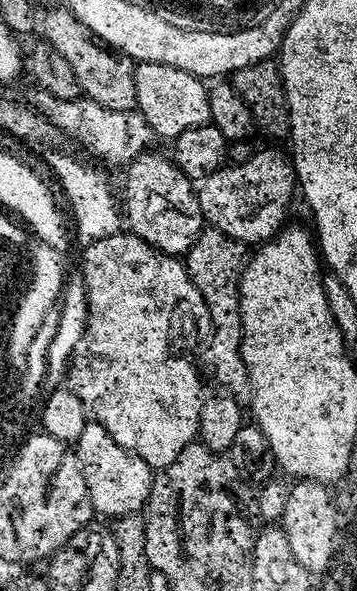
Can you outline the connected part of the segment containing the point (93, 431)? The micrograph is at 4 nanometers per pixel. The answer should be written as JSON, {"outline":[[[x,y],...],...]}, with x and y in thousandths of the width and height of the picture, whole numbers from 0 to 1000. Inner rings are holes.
{"outline":[[[244,714],[235,728],[224,728],[213,770],[266,868],[286,871],[289,866],[297,876],[317,876],[373,866],[395,868],[406,861],[420,834],[426,794],[389,772],[373,772],[367,765],[347,761],[347,755],[325,750],[314,734],[291,728],[291,721]]]}

